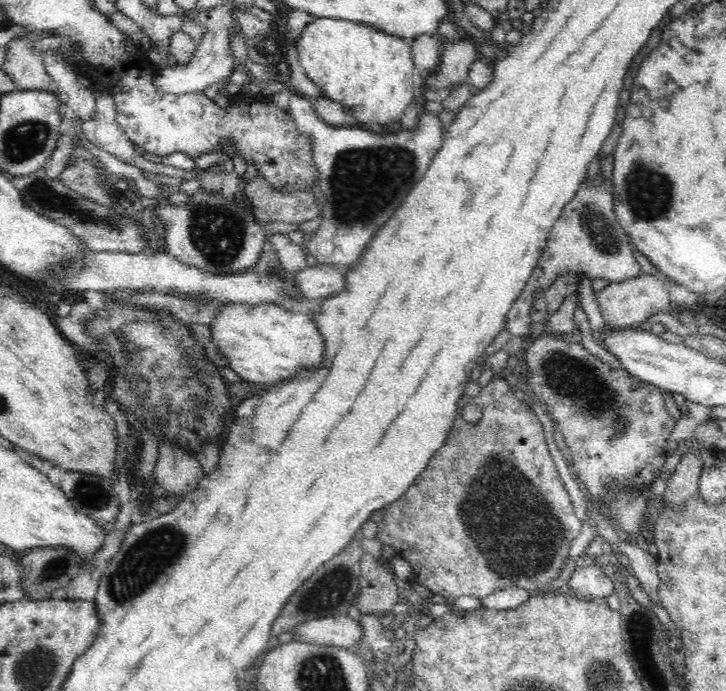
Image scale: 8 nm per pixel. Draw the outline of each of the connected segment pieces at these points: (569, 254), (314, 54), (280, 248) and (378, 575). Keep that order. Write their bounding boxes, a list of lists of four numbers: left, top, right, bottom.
[[505,174,641,336],[296,17,419,125],[268,233,312,274],[356,552,402,616]]

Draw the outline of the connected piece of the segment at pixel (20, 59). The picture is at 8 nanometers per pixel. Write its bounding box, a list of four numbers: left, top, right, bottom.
[1,36,58,93]

